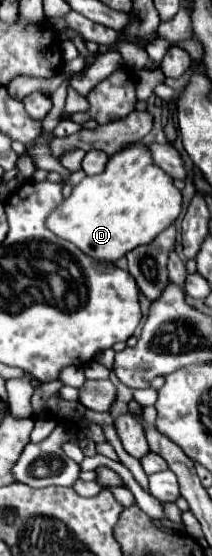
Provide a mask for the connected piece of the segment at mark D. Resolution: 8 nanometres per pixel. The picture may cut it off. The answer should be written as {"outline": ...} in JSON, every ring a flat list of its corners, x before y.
{"outline":[[133,144,123,148,119,154,111,156,107,162,105,172,99,176,85,176,71,192,69,198,65,198,47,218,47,228,57,234,59,238,73,242,79,250,83,250,87,256,99,260,99,262,117,262,127,252,131,252,137,246,145,246,151,242,159,232,163,232,169,224,175,222,175,218,181,212,181,192,173,186,173,178,163,174,151,160,151,154,145,146]]}

